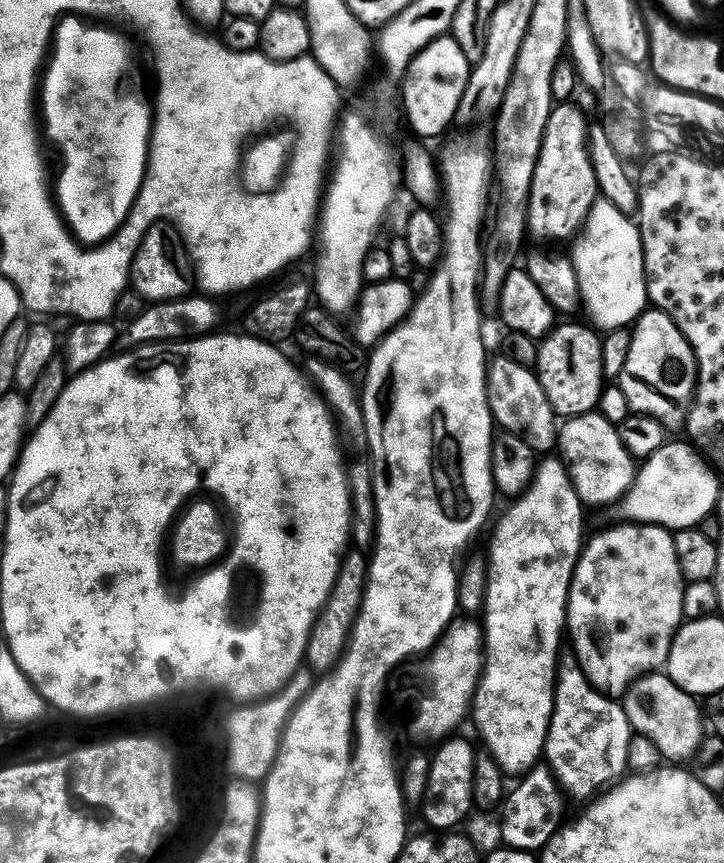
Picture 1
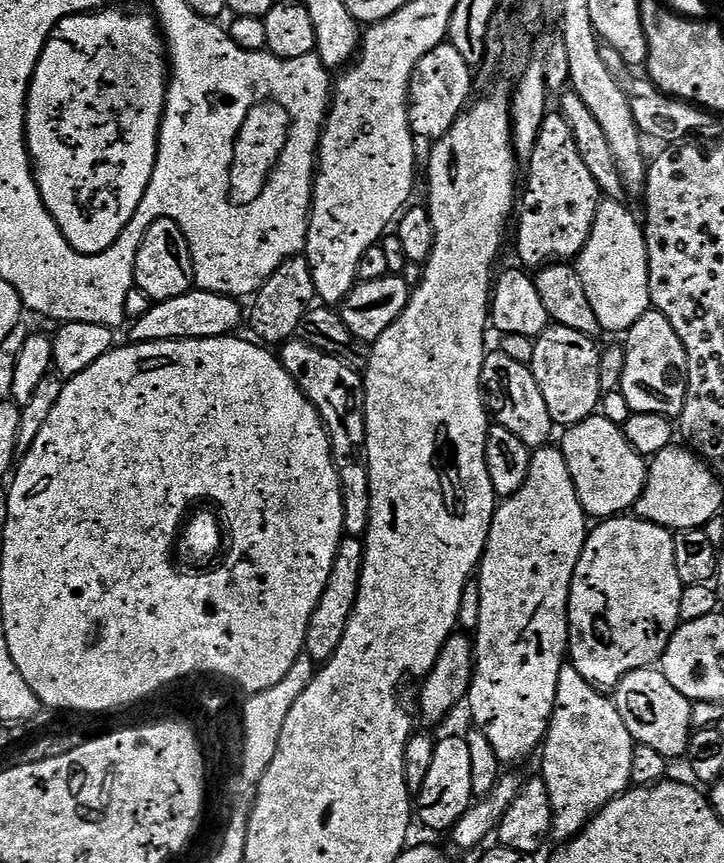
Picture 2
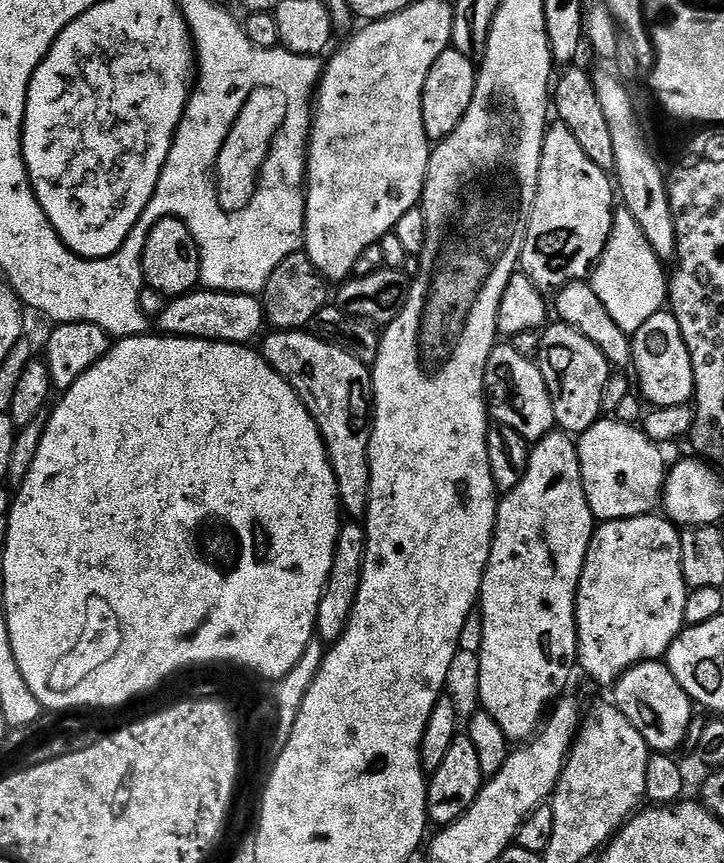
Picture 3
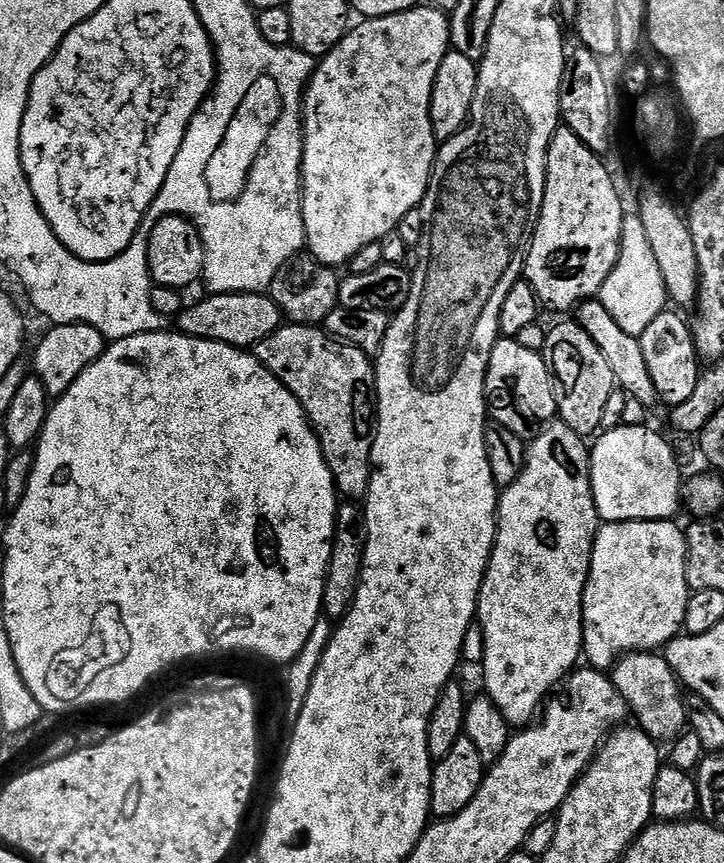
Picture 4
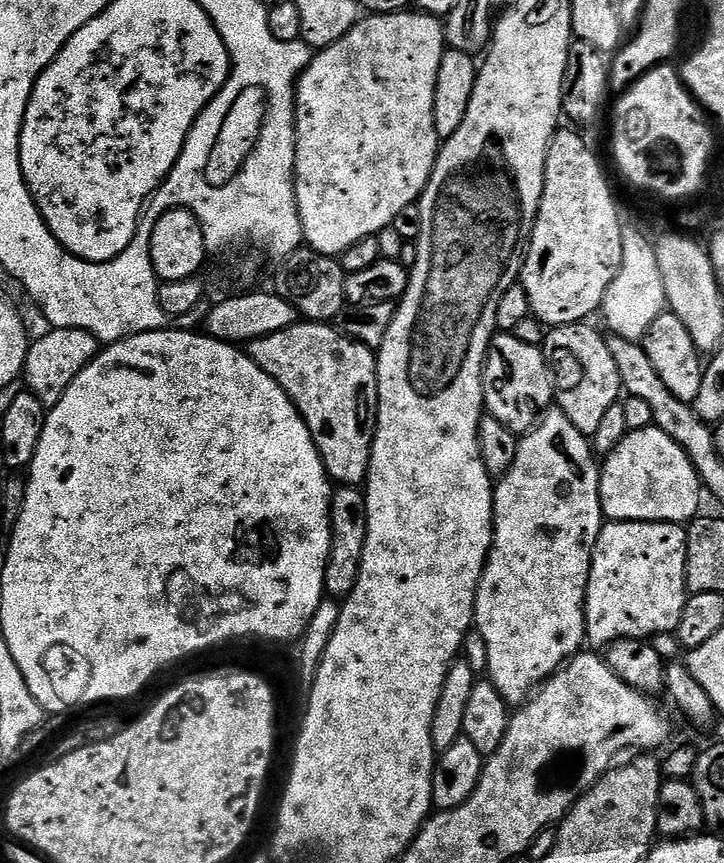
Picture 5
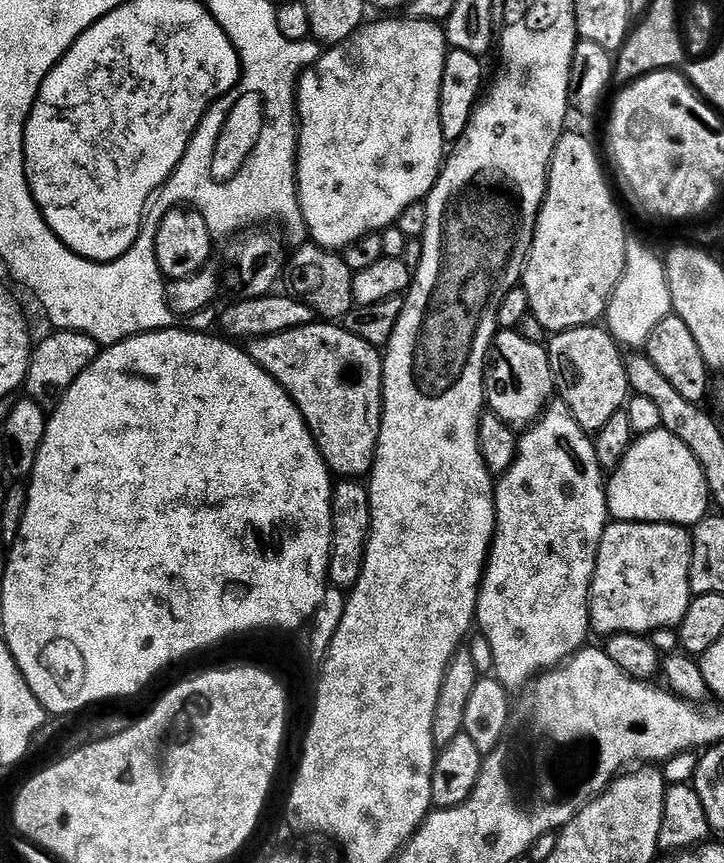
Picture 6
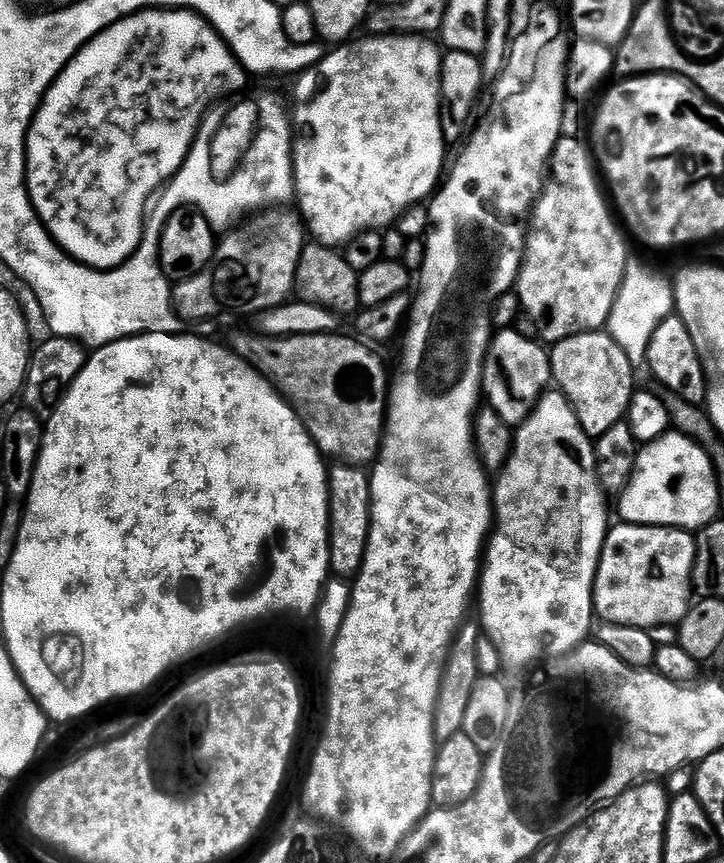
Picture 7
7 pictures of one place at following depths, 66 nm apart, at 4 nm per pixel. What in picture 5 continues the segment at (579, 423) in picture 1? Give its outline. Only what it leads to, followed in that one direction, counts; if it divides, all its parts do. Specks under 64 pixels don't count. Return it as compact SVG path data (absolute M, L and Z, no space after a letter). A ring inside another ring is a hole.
M655 426L651 428L638 428L629 431L623 440L603 457L602 467L600 470L600 501L604 504L604 514L612 522L663 522L666 524L687 525L689 522L697 519L700 508L700 492L702 494L702 483L696 466L692 464L691 458L687 454L686 448L666 434L662 429Z

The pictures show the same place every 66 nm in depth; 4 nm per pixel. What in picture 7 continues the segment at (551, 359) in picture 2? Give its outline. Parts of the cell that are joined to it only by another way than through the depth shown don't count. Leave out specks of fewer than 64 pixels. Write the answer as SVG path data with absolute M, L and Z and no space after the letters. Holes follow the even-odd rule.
M607 331L583 332L551 345L552 379L555 387L576 409L587 436L598 438L627 417L632 393L637 387L626 350Z

